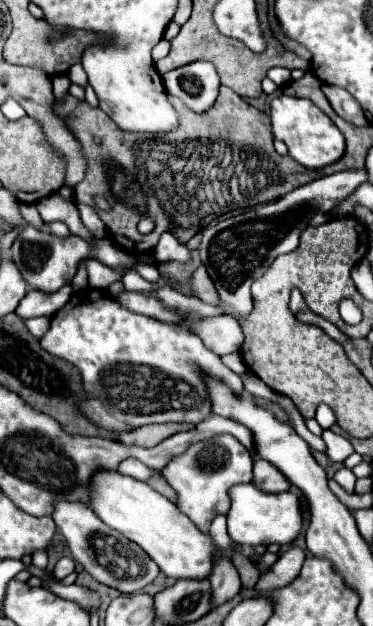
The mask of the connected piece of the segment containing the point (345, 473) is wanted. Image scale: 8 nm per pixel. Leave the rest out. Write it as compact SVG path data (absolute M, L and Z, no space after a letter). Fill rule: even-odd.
M341 468L341 470L335 472L333 480L339 482L347 492L353 492L353 486L355 486L355 480L357 480L357 478L355 478L355 474L353 474L349 468Z

